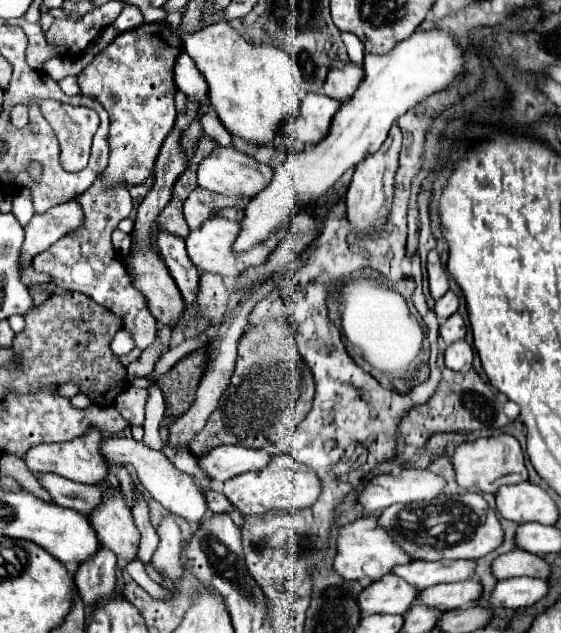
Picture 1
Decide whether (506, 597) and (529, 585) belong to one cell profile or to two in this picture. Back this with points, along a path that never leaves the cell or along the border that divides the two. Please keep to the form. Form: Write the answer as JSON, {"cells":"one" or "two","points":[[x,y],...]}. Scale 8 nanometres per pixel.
{"cells":"one","points":[[507,591]]}

